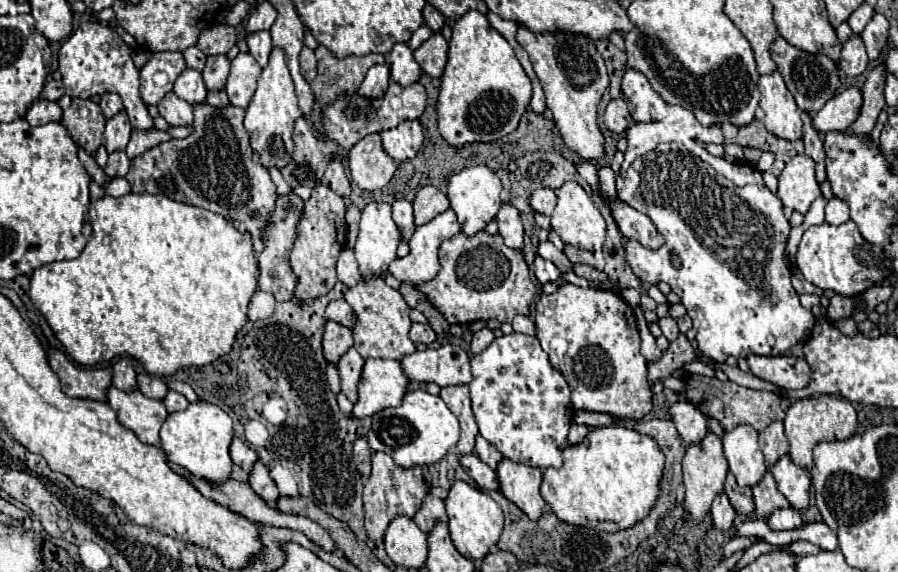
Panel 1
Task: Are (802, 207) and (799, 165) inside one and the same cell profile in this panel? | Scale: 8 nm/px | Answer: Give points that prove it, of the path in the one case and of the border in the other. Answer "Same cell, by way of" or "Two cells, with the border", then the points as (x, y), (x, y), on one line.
Same cell, by way of (805, 204)

